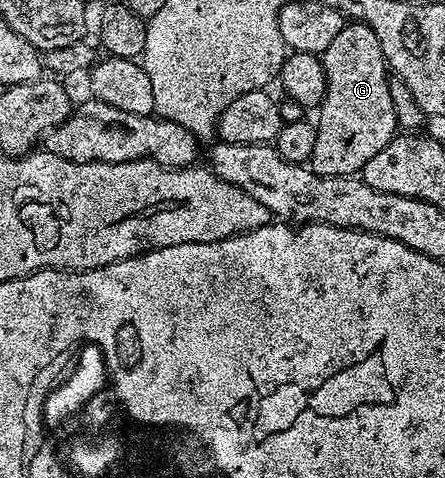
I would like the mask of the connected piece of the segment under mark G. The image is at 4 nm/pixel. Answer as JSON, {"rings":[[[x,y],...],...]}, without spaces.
{"rings":[[[349,21],[319,58],[325,70],[325,96],[319,108],[321,120],[315,123],[315,149],[308,166],[320,175],[357,175],[399,131],[383,49],[375,29]]]}

